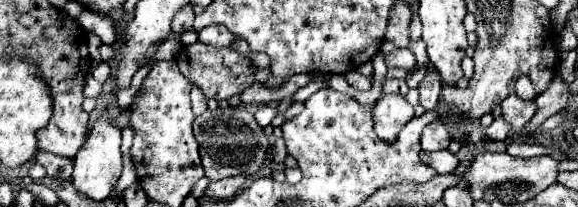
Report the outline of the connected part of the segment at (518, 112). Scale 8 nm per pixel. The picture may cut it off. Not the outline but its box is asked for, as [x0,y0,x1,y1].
[501,93,535,133]

